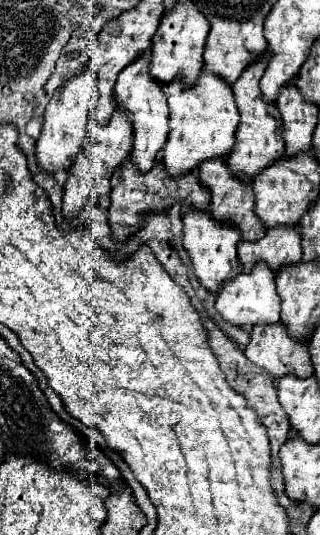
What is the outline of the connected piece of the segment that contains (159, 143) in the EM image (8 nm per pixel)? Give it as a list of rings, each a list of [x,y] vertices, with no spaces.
[[[149,52],[139,56],[133,64],[129,64],[117,78],[115,84],[115,104],[123,108],[129,116],[133,126],[133,150],[131,160],[135,162],[139,172],[149,172],[165,146],[167,132],[169,132],[169,110],[167,110],[167,96],[163,86],[155,82],[149,74]]]

